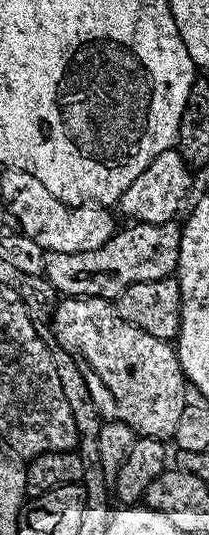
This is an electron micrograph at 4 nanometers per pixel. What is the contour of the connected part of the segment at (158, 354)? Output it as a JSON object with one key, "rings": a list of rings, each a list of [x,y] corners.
{"rings":[[[63,297],[55,305],[51,315],[51,331],[55,343],[64,348],[80,368],[89,395],[105,421],[124,423],[139,437],[161,442],[173,439],[177,421],[188,405],[188,384],[180,368],[177,349],[169,341],[149,336],[142,329],[125,321],[109,299],[100,297]]]}

